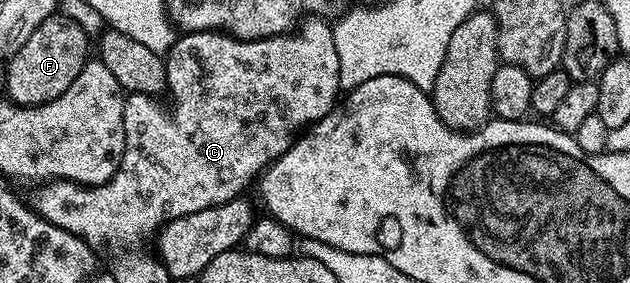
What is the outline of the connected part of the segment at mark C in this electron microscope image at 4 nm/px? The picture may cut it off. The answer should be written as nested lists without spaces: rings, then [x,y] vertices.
[[[308,16],[308,19],[306,19],[296,31],[293,29],[291,32],[269,36],[267,38],[233,38],[231,34],[227,32],[221,32],[219,30],[198,30],[195,32],[181,33],[179,37],[177,37],[176,43],[172,46],[172,49],[166,58],[166,65],[168,67],[167,89],[170,91],[170,94],[172,90],[172,98],[174,101],[176,101],[176,103],[174,103],[172,106],[172,114],[167,110],[166,107],[163,106],[162,103],[160,103],[160,100],[157,100],[151,94],[137,94],[135,92],[129,93],[124,99],[124,155],[122,156],[120,167],[118,168],[118,172],[115,174],[115,176],[113,176],[113,178],[106,184],[102,184],[101,186],[79,186],[76,182],[50,182],[41,185],[39,189],[37,189],[40,191],[38,191],[36,194],[36,202],[34,201],[34,209],[36,213],[41,214],[41,216],[44,217],[44,219],[50,224],[54,224],[58,228],[66,228],[66,232],[78,235],[78,237],[80,237],[83,242],[87,242],[88,245],[93,248],[99,248],[101,251],[103,251],[102,249],[124,250],[127,248],[127,246],[138,245],[139,242],[147,236],[147,234],[155,235],[157,231],[159,231],[160,227],[165,226],[165,224],[168,222],[172,222],[175,220],[175,218],[181,218],[182,216],[193,214],[199,210],[205,210],[211,206],[221,206],[230,200],[241,197],[241,195],[245,193],[244,189],[246,189],[247,186],[251,184],[251,182],[253,185],[253,183],[259,179],[260,175],[263,174],[264,170],[268,165],[270,165],[270,163],[272,163],[274,160],[278,160],[278,156],[282,156],[289,148],[291,148],[293,142],[296,141],[301,131],[311,126],[314,122],[321,122],[325,116],[327,116],[328,113],[330,113],[330,111],[338,105],[338,99],[342,94],[340,89],[340,73],[338,72],[338,48],[334,48],[334,32],[332,31],[332,26],[329,25],[329,23],[324,23],[324,21],[325,19],[320,16]]]

